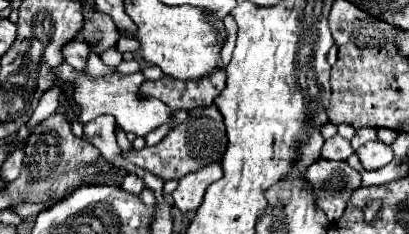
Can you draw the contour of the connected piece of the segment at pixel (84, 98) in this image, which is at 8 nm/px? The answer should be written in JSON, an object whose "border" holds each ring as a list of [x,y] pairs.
{"border":[[[68,64],[54,68],[54,72],[56,72],[58,80],[74,82],[74,102],[80,104],[80,108],[82,108],[82,112],[79,114],[82,124],[94,120],[96,116],[112,114],[124,132],[132,132],[136,136],[146,136],[152,130],[156,130],[158,126],[174,128],[174,110],[170,110],[170,106],[166,106],[158,98],[150,98],[150,96],[140,94],[140,86],[142,86],[142,82],[146,82],[146,76],[142,72],[136,72],[130,76],[116,72],[106,78],[92,78],[86,72],[82,72],[82,74],[74,72]]]}

